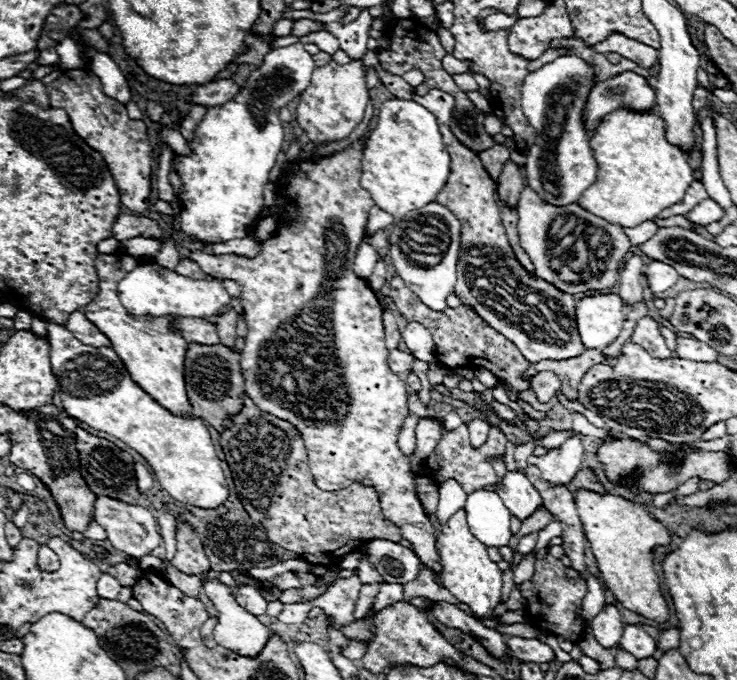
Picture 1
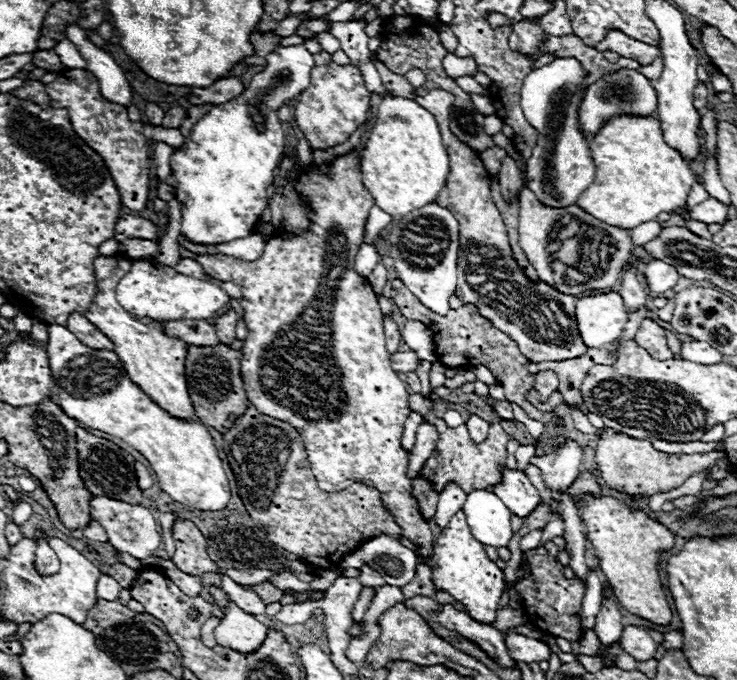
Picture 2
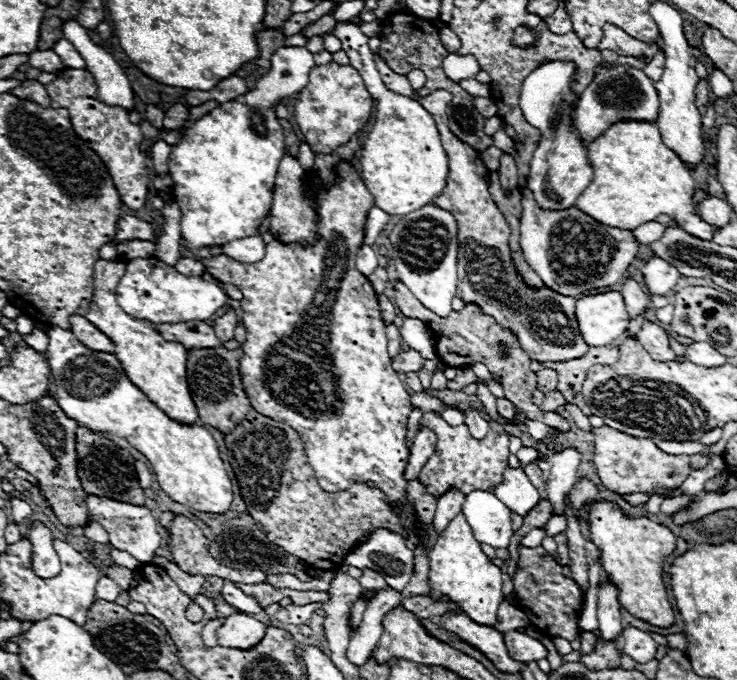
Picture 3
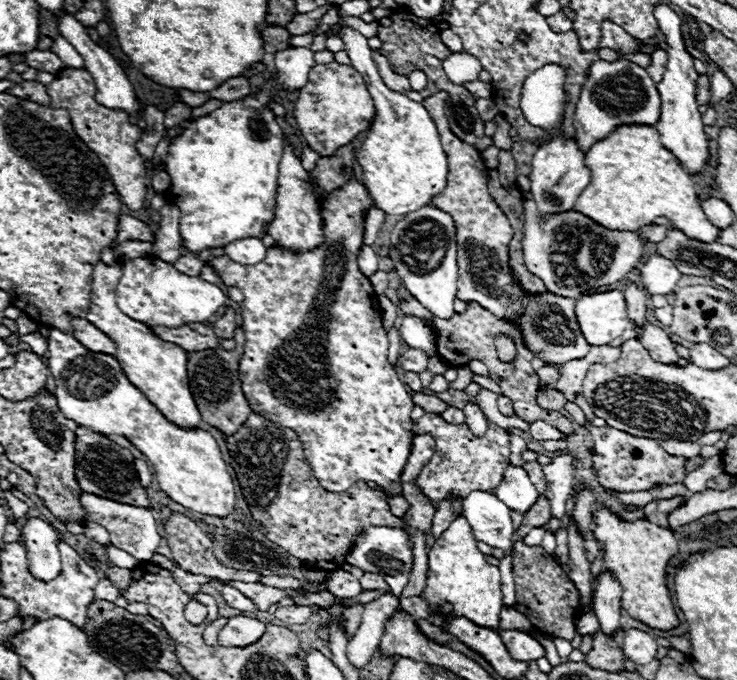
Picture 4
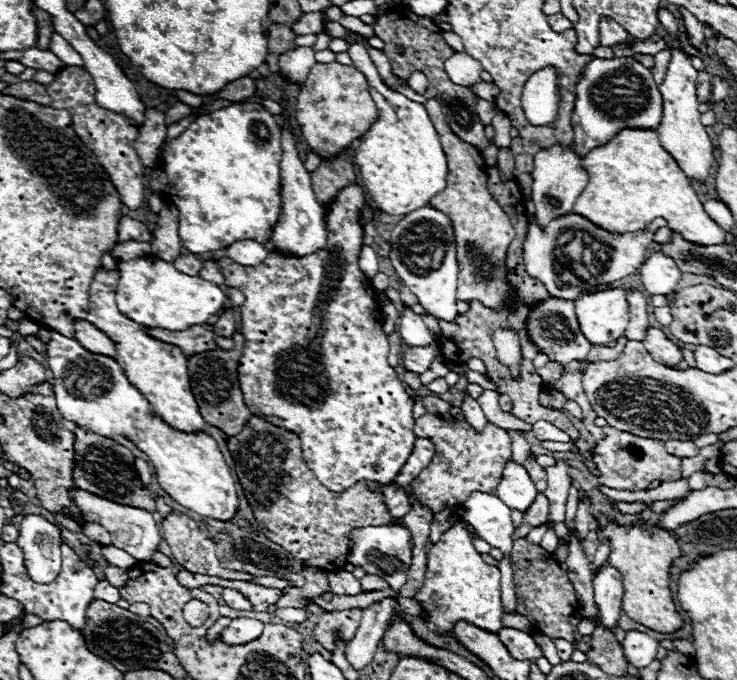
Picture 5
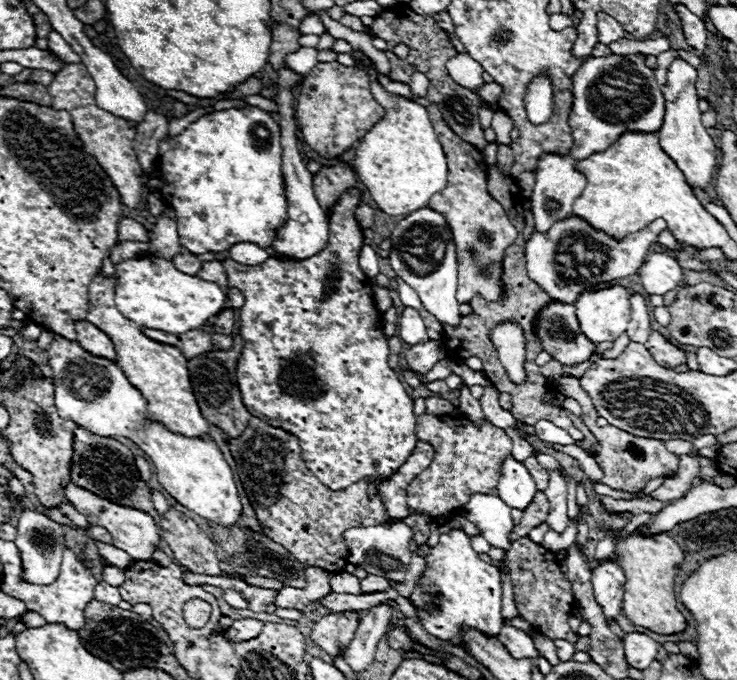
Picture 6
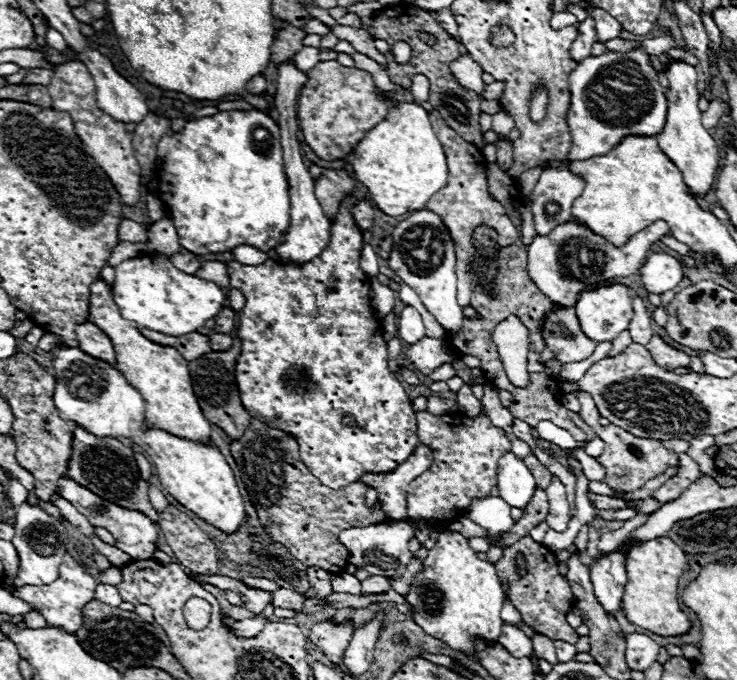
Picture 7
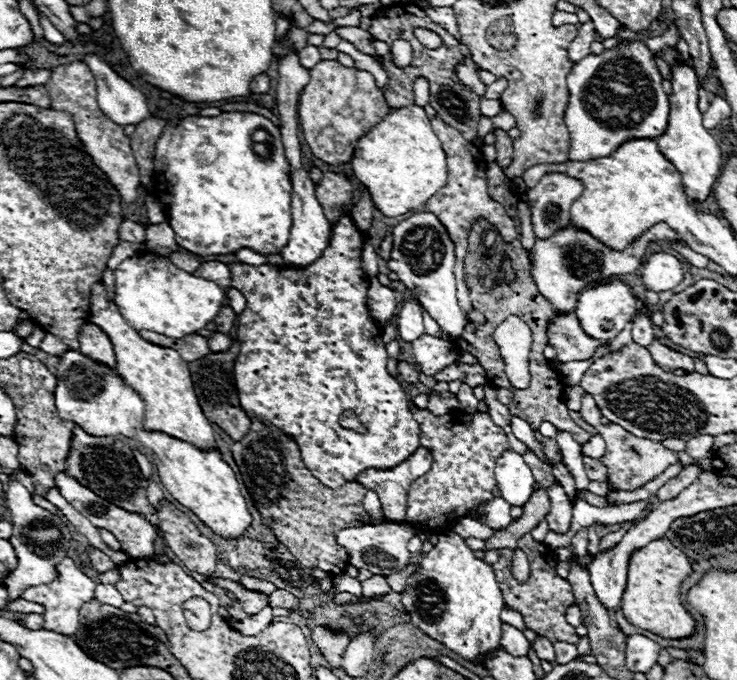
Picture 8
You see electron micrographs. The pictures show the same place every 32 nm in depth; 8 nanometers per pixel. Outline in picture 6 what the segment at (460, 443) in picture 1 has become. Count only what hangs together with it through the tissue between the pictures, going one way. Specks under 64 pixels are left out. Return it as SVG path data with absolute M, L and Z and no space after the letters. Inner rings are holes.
M420 414L416 426L418 440L432 444L434 460L410 486L408 508L410 512L424 512L432 520L450 516L464 508L472 494L490 494L500 478L500 460L510 454L512 440L502 428L496 428L488 420L480 426L472 424L464 416L434 416Z

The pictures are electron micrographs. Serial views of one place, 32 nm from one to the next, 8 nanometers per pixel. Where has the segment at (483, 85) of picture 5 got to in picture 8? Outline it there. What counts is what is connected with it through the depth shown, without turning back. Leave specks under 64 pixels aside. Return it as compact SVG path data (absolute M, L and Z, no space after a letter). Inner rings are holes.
M498 78L494 84L486 87L486 94L484 98L486 99L500 99L504 90L508 88L508 82L506 78Z

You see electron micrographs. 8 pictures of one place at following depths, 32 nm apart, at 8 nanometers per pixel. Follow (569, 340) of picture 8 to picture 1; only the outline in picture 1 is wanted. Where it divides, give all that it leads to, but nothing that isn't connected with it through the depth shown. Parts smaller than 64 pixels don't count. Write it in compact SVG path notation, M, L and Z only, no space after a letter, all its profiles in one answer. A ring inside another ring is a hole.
M432 88L426 96L414 96L418 104L428 108L436 116L442 140L452 156L452 174L448 184L436 196L436 202L446 206L462 224L460 230L460 256L458 256L458 282L454 294L462 304L474 306L480 318L484 318L492 328L504 332L530 360L536 364L540 360L568 360L580 356L586 348L580 340L576 328L576 300L572 294L552 288L546 280L532 278L514 258L510 248L500 210L494 202L494 180L484 170L476 152L464 146L450 130L454 96Z

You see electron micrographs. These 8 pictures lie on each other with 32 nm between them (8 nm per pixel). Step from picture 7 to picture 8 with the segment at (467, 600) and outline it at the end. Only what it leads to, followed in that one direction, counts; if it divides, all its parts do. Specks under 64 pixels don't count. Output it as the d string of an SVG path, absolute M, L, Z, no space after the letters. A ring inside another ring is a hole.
M454 532L440 534L440 542L420 560L400 598L414 628L442 642L464 660L484 664L484 660L500 648L502 592L496 584L492 566L474 558L462 536Z

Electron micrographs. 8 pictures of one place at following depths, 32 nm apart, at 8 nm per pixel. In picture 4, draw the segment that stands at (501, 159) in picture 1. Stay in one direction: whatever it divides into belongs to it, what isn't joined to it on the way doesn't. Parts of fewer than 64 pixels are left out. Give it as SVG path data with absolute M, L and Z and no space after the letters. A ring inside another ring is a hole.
M488 146L486 150L480 152L482 160L488 168L498 168L498 152L500 152L500 148L496 148L496 146Z

